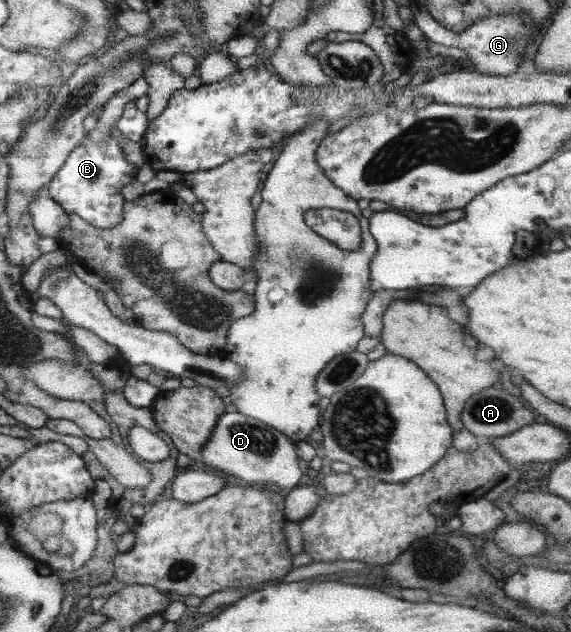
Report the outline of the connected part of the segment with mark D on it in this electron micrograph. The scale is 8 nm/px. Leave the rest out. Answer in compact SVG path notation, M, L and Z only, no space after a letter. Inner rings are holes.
M237 412L219 415L211 437L199 451L201 461L217 471L223 471L230 477L252 482L257 486L271 486L276 489L292 490L297 487L301 471L297 466L297 454L294 444L287 436L265 423L241 415Z

